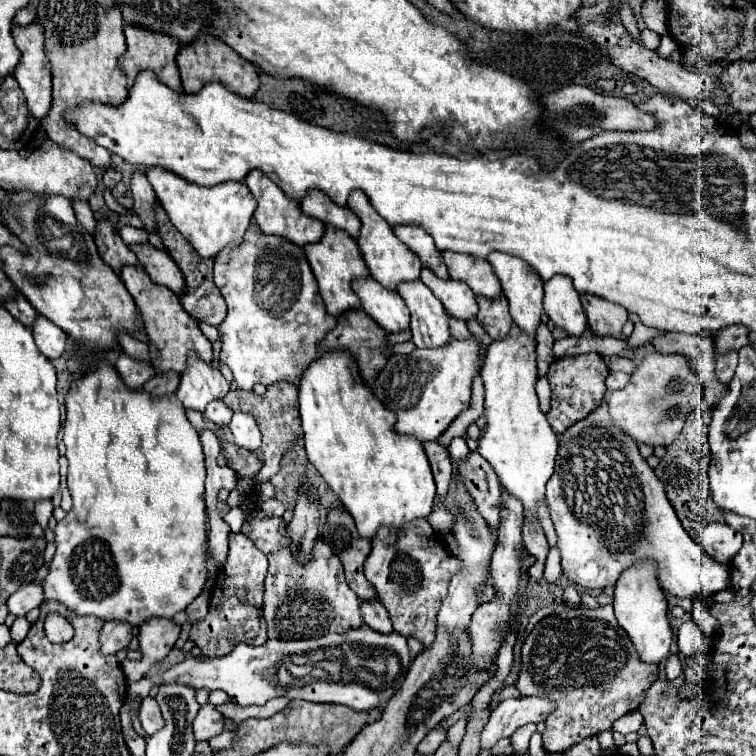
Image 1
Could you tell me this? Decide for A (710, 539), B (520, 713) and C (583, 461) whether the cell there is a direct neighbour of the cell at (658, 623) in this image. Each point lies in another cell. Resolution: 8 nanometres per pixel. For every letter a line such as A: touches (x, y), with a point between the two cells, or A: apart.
A: apart
B: apart
C: touches (654, 574)

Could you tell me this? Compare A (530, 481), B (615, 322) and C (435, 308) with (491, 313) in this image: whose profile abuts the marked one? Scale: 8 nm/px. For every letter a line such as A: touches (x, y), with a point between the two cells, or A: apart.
A: touches (505, 336)
B: apart
C: apart

